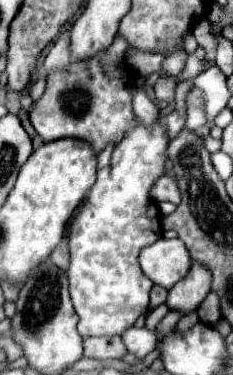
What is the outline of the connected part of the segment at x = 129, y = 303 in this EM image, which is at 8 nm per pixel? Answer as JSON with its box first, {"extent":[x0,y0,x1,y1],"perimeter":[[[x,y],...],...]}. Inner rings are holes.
{"extent":[67,122,167,338],"perimeter":[[[137,122],[137,128],[121,140],[121,144],[113,150],[113,164],[97,170],[97,182],[91,188],[89,196],[85,198],[83,206],[75,214],[71,226],[69,226],[69,248],[71,248],[71,266],[67,272],[69,278],[69,292],[75,306],[75,312],[79,314],[79,334],[83,338],[89,336],[119,336],[125,328],[133,326],[135,320],[147,310],[149,306],[149,292],[153,288],[153,282],[143,274],[139,268],[139,252],[157,242],[163,234],[161,230],[161,214],[159,208],[149,200],[149,188],[153,186],[153,180],[157,176],[163,176],[165,170],[165,158],[167,156],[167,136],[165,128],[157,122],[153,130],[147,130],[141,122]]]}

